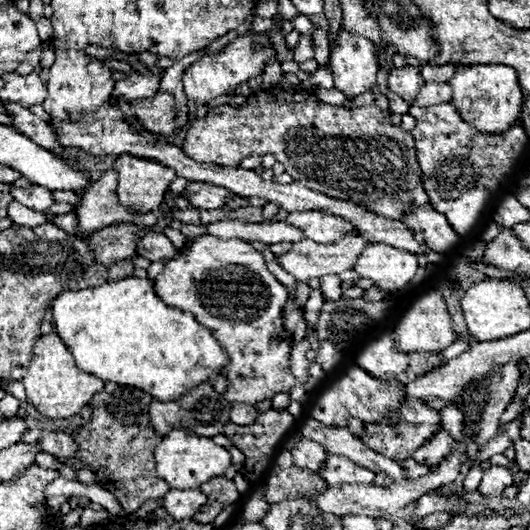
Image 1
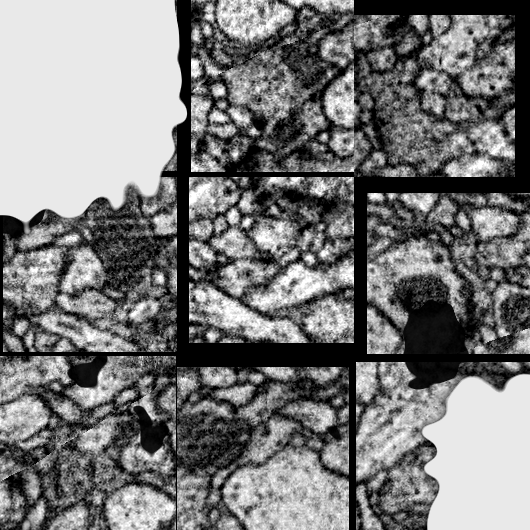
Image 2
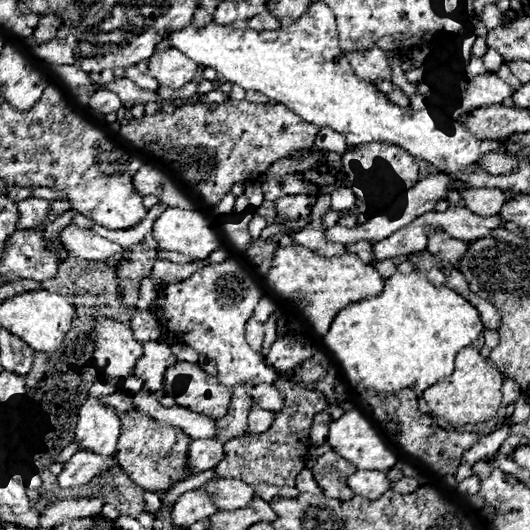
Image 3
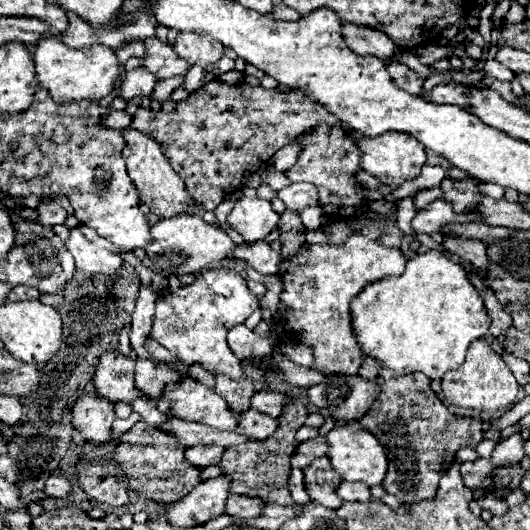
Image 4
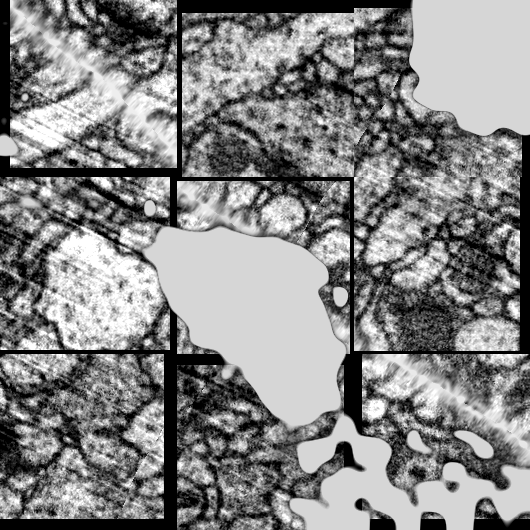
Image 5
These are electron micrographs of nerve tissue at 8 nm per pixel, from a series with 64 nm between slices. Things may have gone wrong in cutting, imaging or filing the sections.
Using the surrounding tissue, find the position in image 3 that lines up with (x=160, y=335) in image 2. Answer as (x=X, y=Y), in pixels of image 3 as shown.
(x=10, y=503)

